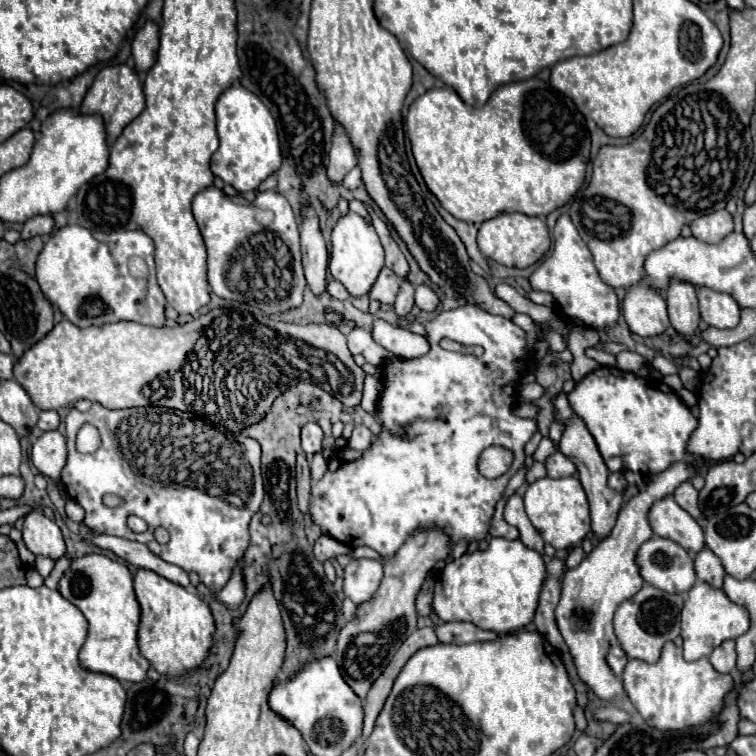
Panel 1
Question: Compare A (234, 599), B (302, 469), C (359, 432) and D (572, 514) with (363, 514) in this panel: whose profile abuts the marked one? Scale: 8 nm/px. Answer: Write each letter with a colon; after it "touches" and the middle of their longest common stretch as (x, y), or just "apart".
A: apart
B: touches (311, 497)
C: touches (361, 450)
D: apart

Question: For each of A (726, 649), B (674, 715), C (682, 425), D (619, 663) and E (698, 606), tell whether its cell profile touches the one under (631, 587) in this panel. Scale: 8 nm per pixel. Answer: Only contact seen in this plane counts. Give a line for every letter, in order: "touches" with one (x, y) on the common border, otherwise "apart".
A: apart
B: touches (622, 686)
C: touches (670, 465)
D: touches (607, 661)
E: apart

